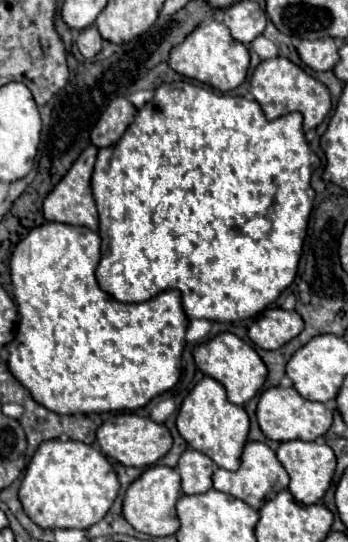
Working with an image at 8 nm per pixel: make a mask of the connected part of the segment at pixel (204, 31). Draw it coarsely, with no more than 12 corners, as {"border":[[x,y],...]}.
{"border":[[202,23],[170,51],[176,73],[232,91],[250,55],[224,23]]}

